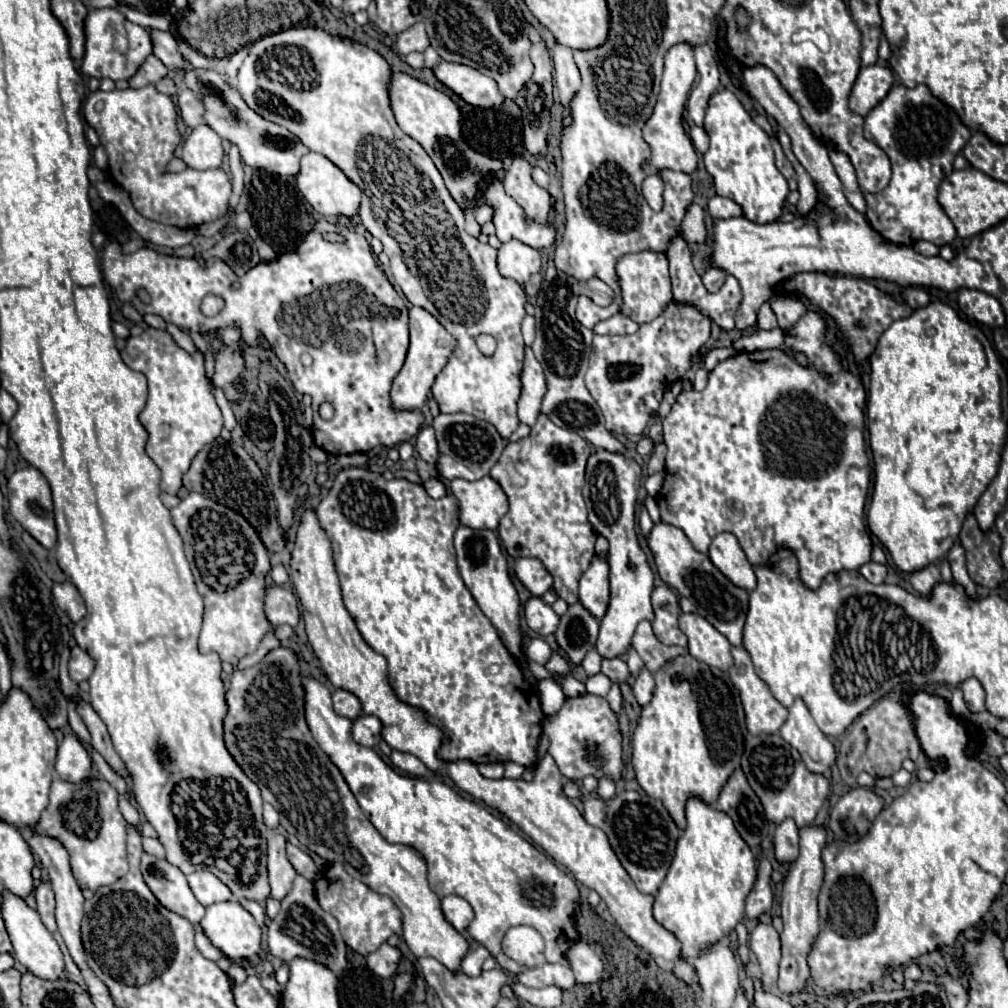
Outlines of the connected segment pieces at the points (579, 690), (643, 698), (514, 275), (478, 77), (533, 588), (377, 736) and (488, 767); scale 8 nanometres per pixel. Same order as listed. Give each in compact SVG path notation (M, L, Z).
M565 677L561 681L561 685L563 685L563 693L567 697L577 697L577 695L583 695L585 693L585 685L581 681L577 681L575 677Z
M645 667L637 673L635 677L635 683L633 683L633 693L639 701L639 705L643 707L645 703L649 703L651 695L653 695L653 689L655 689L655 681L653 681L653 673L649 673Z
M511 239L499 247L497 265L503 277L511 277L519 285L523 285L533 273L541 269L541 255L537 249Z
M441 61L437 67L433 67L433 73L445 87L473 107L489 109L503 103L497 83L491 77L469 69L467 65L449 65L447 61Z
M521 557L515 563L515 573L519 577L519 581L531 591L531 595L541 597L545 591L551 589L553 579L549 577L549 573L545 571L545 567L541 565L541 561L531 559L531 557Z
M361 715L353 721L353 741L365 747L375 747L381 741L381 721L373 715Z
M487 763L478 765L479 772L489 779L501 779L504 777L504 765L502 763Z

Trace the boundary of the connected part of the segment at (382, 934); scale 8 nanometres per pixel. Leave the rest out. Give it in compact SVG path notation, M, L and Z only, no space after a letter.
M333 863L325 871L321 871L319 879L315 881L317 901L319 905L331 913L339 921L339 929L343 935L343 941L359 955L371 953L377 949L377 945L385 943L391 935L403 935L403 917L401 911L393 905L393 901L385 895L375 893L359 879L351 877L341 863Z

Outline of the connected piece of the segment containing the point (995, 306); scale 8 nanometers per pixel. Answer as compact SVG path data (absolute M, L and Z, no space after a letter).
M961 289L957 303L959 309L969 317L969 320L989 325L989 327L1005 325L1005 311L1003 311L1001 303L985 291Z

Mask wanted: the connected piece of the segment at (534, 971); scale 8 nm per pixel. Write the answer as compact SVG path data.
M511 927L501 945L503 953L525 967L523 973L517 973L517 981L527 987L547 987L555 985L559 989L571 989L575 977L571 967L551 965L543 957L543 937L533 927Z

